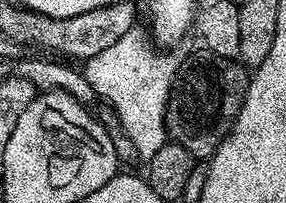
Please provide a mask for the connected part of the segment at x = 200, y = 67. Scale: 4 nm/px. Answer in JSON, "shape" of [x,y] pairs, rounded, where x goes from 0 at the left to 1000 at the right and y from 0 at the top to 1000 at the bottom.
{"shape":[[[727,261],[675,271],[612,350],[577,542],[577,635],[601,700],[640,714],[678,788],[727,788],[801,670],[871,433],[874,374],[839,305]]]}

